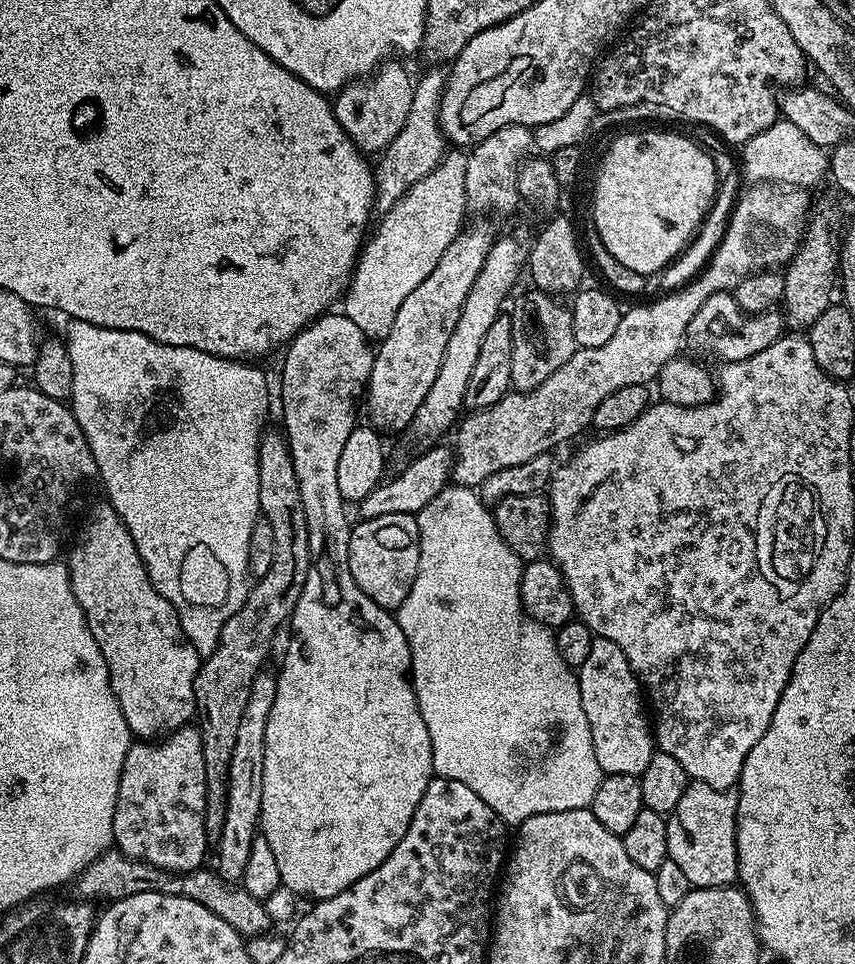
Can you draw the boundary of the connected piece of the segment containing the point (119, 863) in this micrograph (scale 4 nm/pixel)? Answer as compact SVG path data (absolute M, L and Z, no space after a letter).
M109 850L80 871L80 875L74 881L74 887L80 895L77 897L84 902L97 902L96 900L111 902L130 898L130 894L147 892L185 896L198 902L198 906L206 906L206 910L218 914L222 922L230 922L230 926L234 926L236 933L245 938L261 936L263 932L273 927L274 921L270 918L270 914L266 914L263 900L254 898L254 894L246 894L246 890L239 883L224 880L219 871L209 868L201 866L189 872L171 872L145 860L130 858L125 852Z

